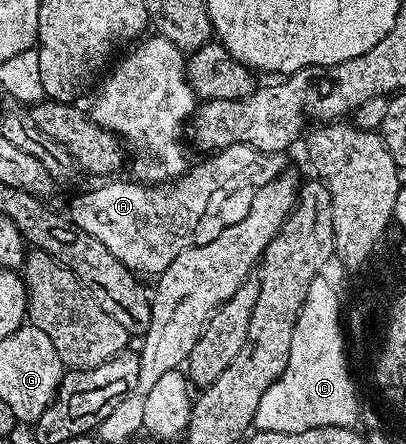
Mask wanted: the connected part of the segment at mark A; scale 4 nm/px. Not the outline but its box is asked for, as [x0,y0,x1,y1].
[66,144,282,276]

